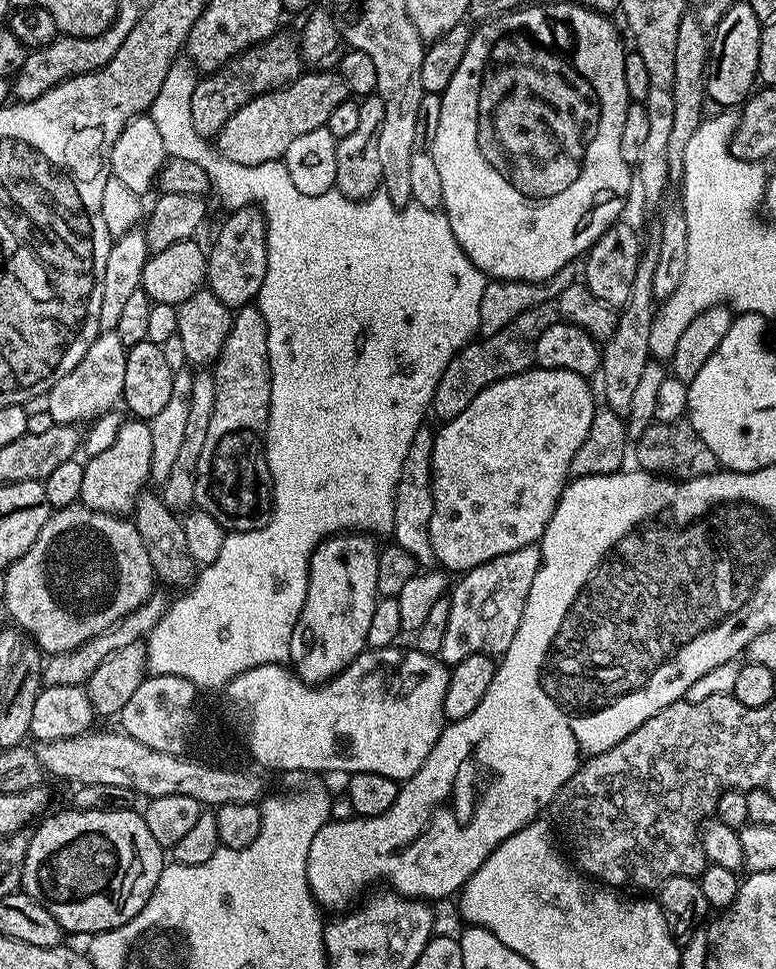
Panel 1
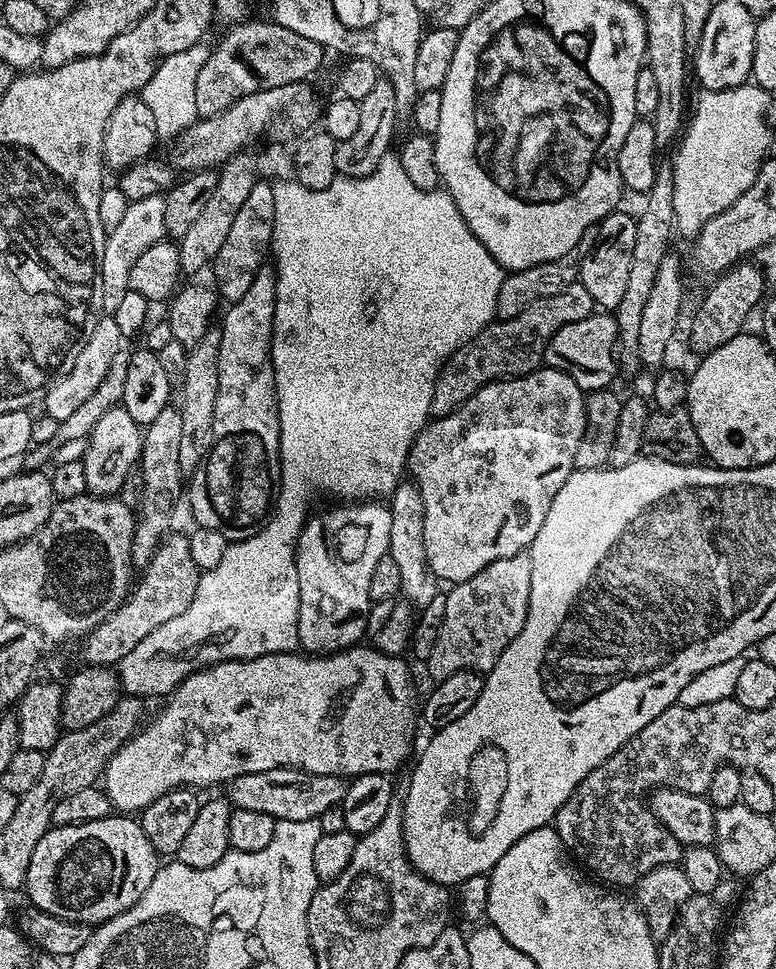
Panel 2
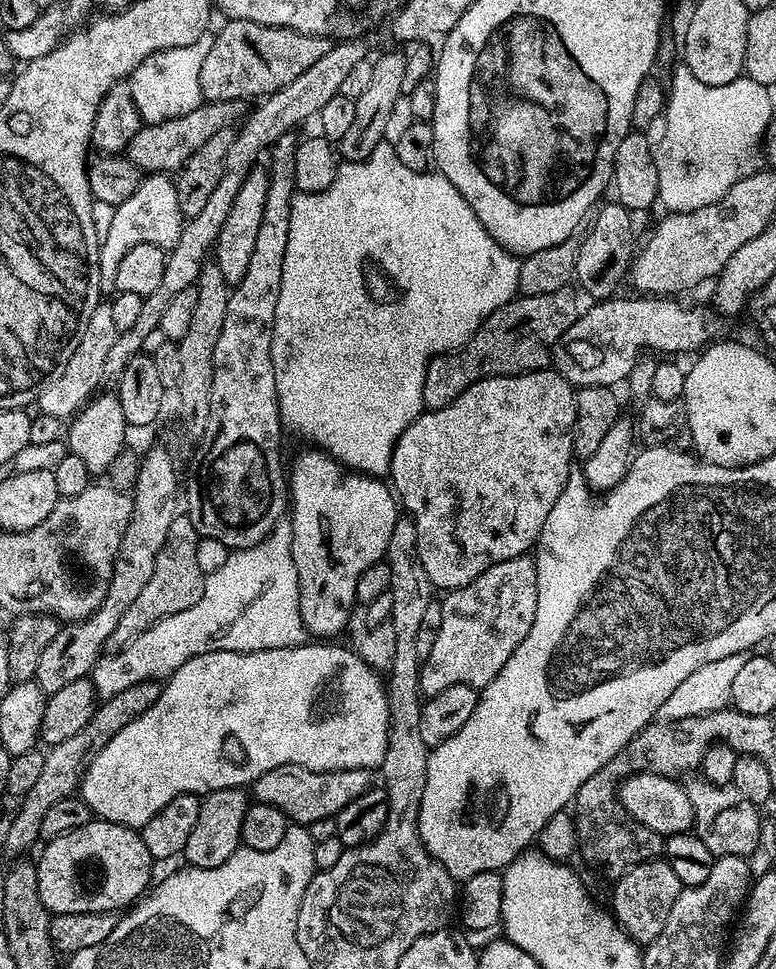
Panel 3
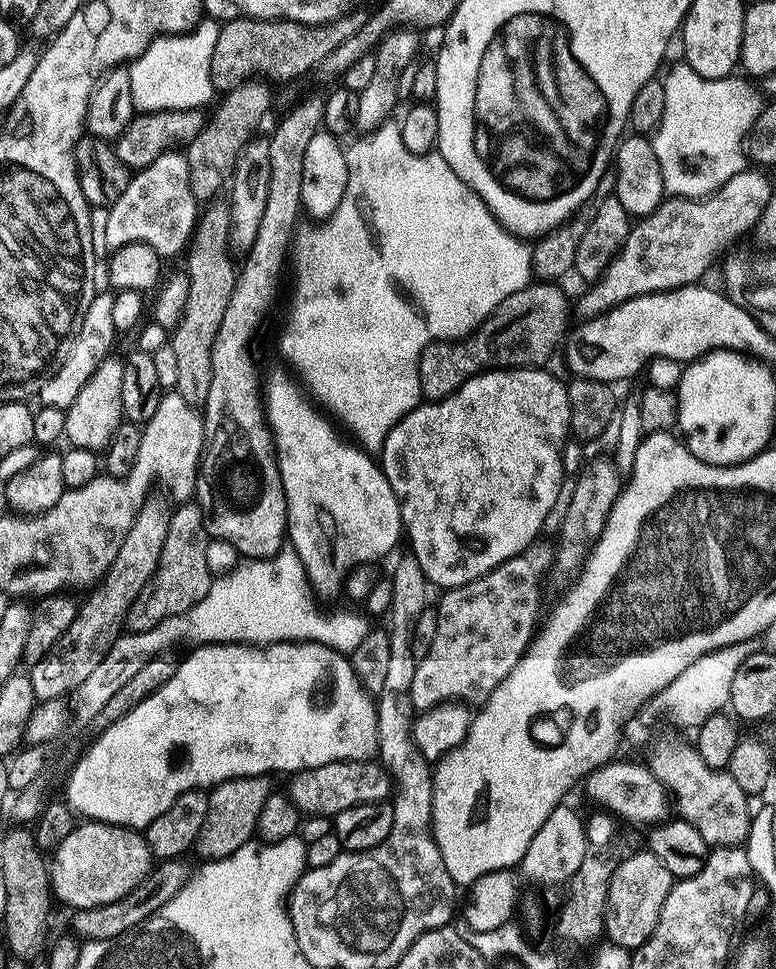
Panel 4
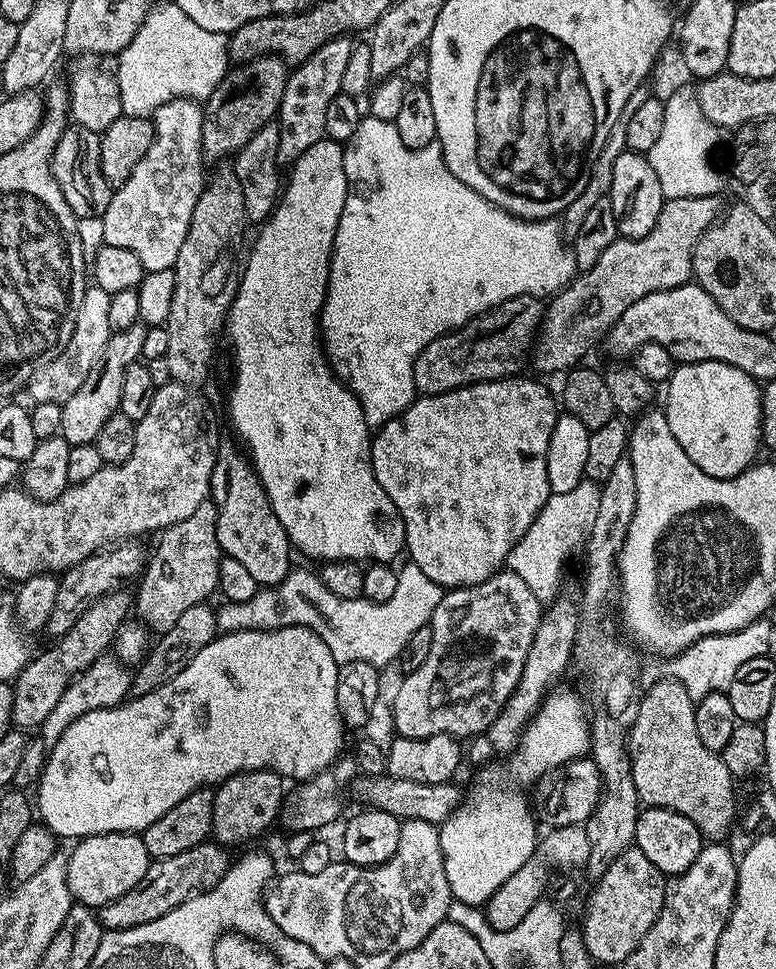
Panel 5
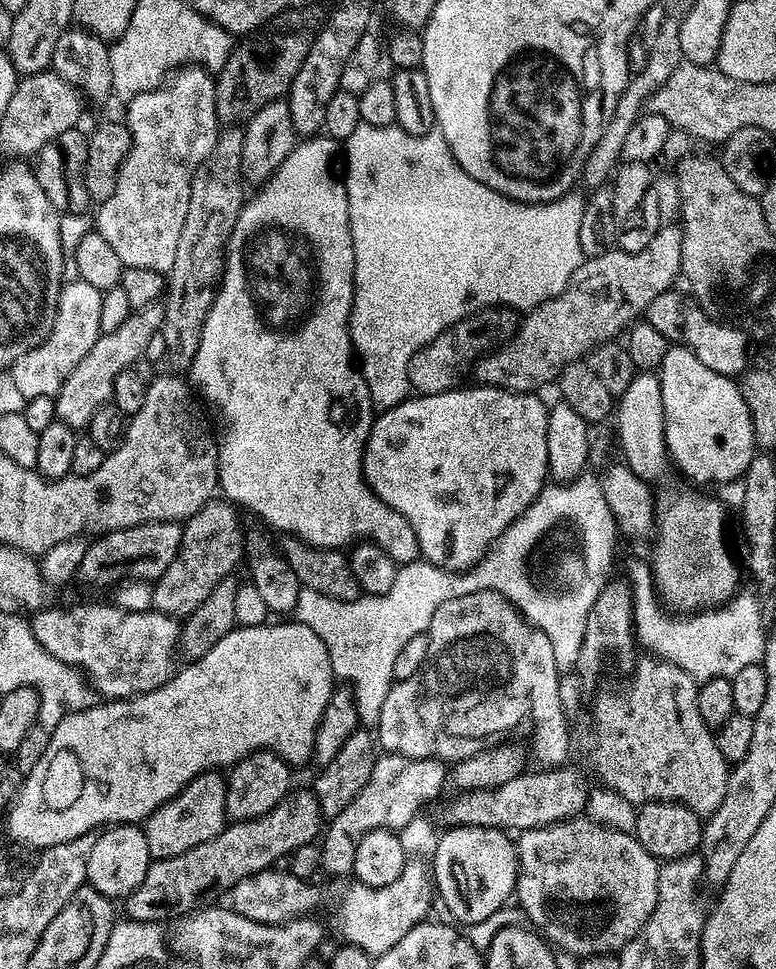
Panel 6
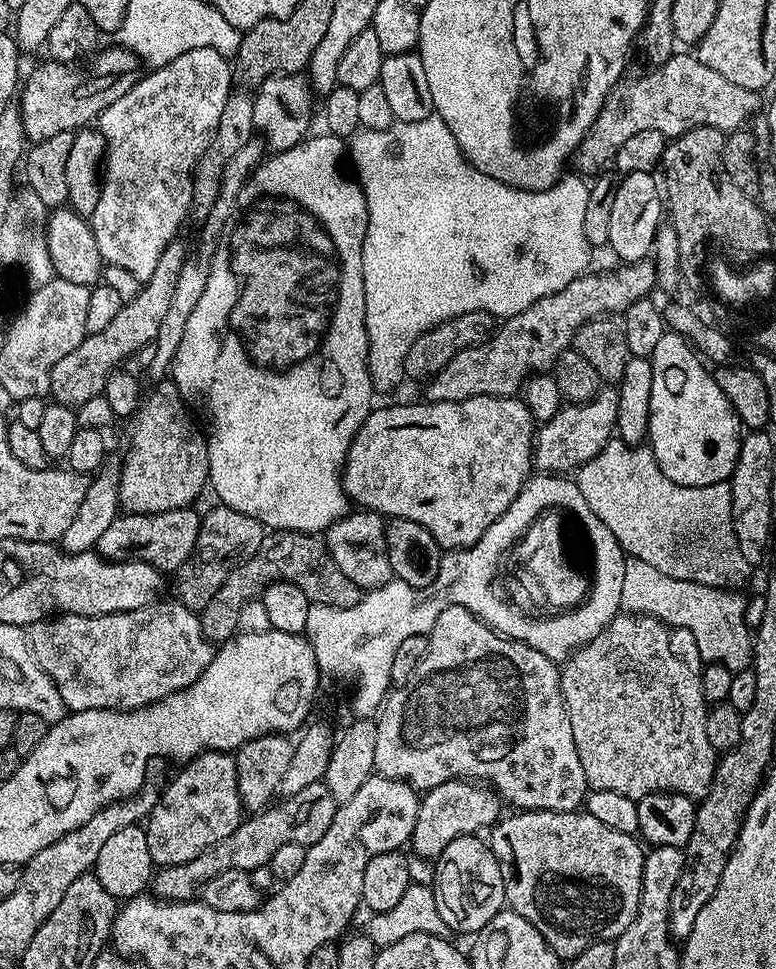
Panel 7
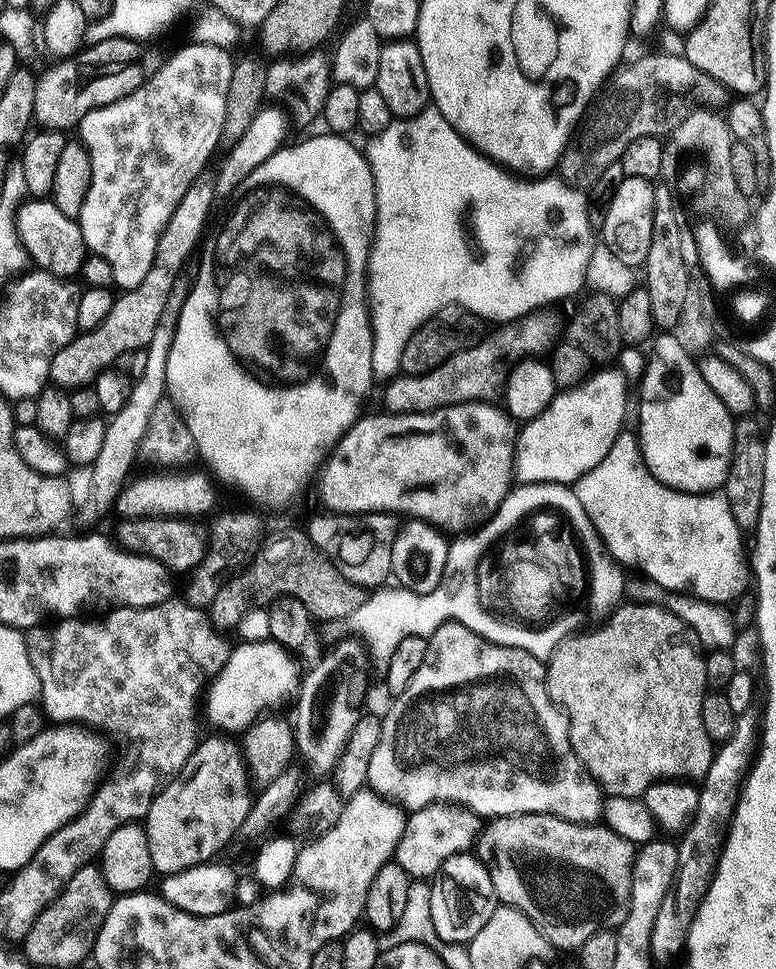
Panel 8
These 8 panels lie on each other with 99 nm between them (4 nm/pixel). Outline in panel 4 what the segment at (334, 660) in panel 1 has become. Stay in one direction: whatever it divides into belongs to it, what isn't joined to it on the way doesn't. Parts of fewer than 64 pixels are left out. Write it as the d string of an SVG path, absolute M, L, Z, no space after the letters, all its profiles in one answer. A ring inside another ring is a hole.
M272 372L262 388L262 409L268 429L272 432L272 444L276 447L276 462L286 498L286 536L291 551L298 554L306 570L313 591L322 598L339 597L349 570L360 564L380 562L402 540L400 499L394 494L390 482L386 482L386 474L379 463L347 435L340 436L339 430L323 416L325 413L313 403L309 393L293 380L284 372Z

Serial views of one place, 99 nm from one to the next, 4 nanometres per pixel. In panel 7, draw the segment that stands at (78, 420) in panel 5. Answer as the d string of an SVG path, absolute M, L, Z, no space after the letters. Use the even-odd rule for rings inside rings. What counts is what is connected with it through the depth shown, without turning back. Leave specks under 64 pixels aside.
M183 239L171 240L166 250L162 250L162 258L158 258L154 274L141 283L134 299L124 301L122 310L118 310L118 315L103 330L98 330L98 334L88 334L82 342L78 342L78 346L74 346L74 350L70 350L70 354L54 362L54 370L50 370L50 396L55 403L76 409L82 402L101 395L109 374L131 361L142 346L155 341L158 326L162 326L162 318L174 294L174 282L178 282L178 270L182 270L187 253L188 246Z

